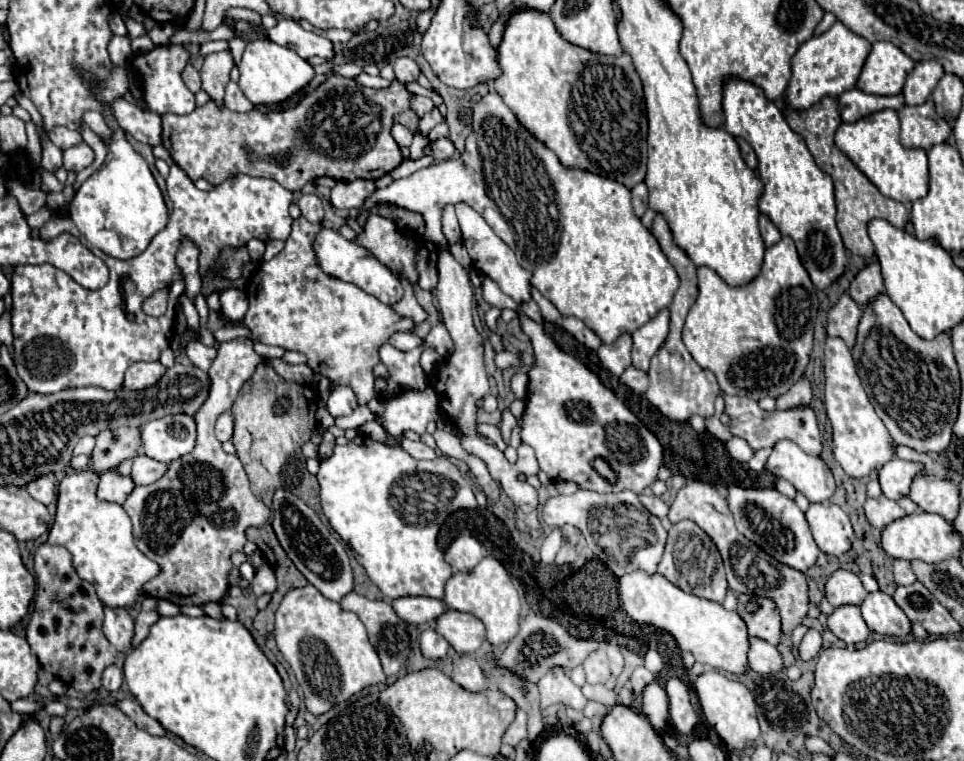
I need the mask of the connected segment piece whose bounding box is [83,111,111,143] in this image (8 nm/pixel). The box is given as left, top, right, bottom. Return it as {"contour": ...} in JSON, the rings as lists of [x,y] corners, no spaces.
{"contour":[[[85,111],[85,113],[83,113],[83,121],[85,121],[105,143],[109,143],[109,139],[111,139],[111,129],[105,125],[103,115],[101,115],[99,111]]]}

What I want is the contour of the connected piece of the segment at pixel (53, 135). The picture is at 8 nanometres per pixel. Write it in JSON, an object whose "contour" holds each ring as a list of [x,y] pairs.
{"contour":[[[57,125],[57,127],[53,127],[49,131],[49,139],[53,143],[57,143],[57,147],[61,147],[61,149],[69,149],[69,147],[73,147],[73,145],[77,145],[81,141],[81,135],[77,131],[73,131],[73,129]]]}

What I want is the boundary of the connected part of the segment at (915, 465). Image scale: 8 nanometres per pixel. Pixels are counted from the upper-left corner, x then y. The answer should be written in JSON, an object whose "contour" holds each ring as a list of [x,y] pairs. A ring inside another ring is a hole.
{"contour":[[[893,459],[887,465],[883,465],[879,469],[879,483],[883,489],[883,495],[899,501],[901,497],[909,495],[909,487],[911,481],[915,479],[915,475],[923,471],[923,463],[919,461],[903,461],[903,459]]]}

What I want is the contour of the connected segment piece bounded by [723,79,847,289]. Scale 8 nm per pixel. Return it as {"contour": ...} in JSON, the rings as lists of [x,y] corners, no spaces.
{"contour":[[[729,79],[723,91],[725,131],[743,137],[759,159],[759,177],[765,191],[759,199],[759,209],[771,219],[781,235],[793,239],[803,267],[807,269],[817,289],[831,287],[847,271],[847,255],[841,235],[835,225],[835,195],[833,181],[823,173],[801,135],[797,135],[785,121],[781,109],[769,101],[761,87],[741,79]]]}

